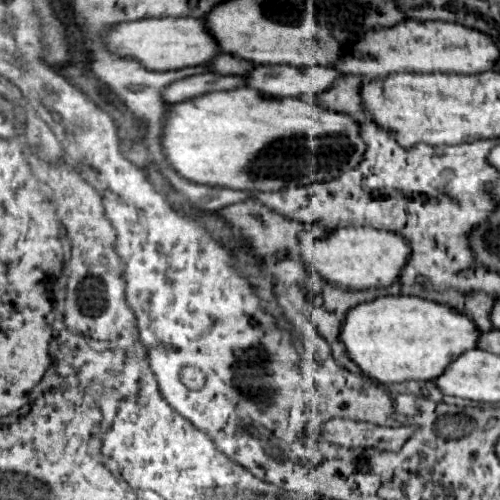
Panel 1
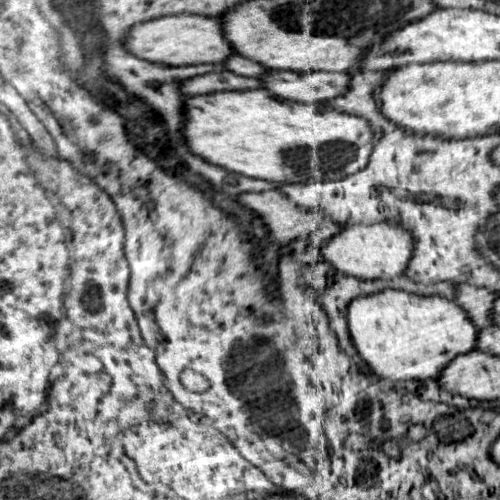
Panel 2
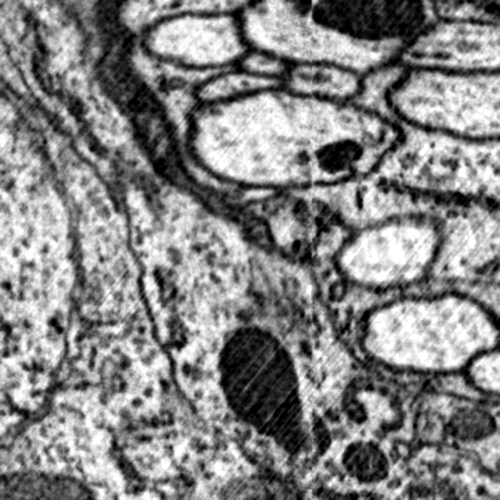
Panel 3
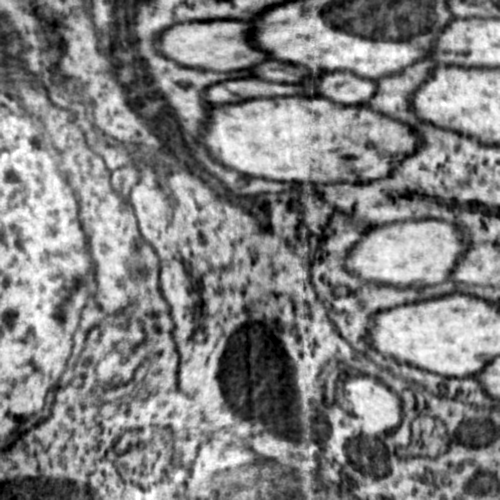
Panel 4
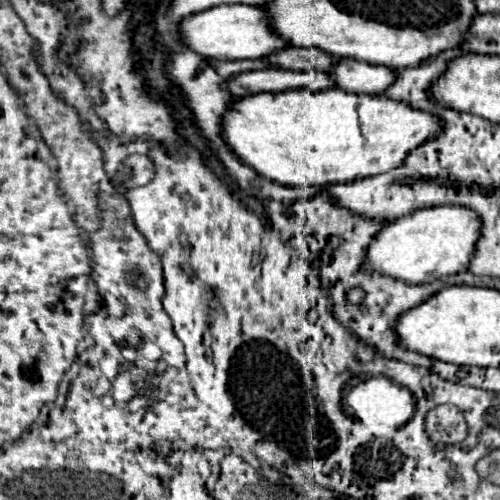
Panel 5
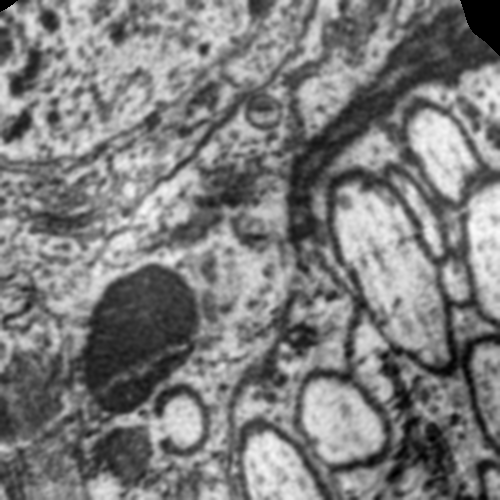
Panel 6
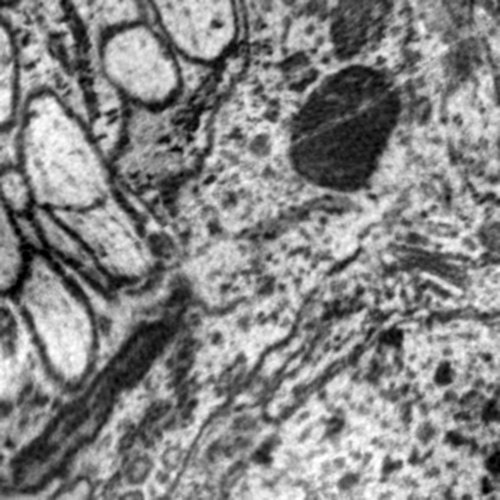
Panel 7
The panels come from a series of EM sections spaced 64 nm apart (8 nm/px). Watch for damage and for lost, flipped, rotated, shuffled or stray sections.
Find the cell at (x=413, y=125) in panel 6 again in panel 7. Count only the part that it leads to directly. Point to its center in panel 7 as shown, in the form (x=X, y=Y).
(x=65, y=324)

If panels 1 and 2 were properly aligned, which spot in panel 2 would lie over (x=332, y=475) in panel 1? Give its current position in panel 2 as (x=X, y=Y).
(x=340, y=487)

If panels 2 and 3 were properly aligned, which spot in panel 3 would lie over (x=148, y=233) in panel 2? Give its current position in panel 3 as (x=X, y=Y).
(x=146, y=235)

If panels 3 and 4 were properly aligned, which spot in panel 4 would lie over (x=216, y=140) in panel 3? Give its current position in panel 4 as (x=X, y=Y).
(x=212, y=137)

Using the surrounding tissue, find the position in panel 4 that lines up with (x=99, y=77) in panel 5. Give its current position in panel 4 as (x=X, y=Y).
(x=102, y=84)

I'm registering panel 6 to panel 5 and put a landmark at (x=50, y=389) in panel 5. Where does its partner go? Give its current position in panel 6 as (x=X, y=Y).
(x=14, y=150)

